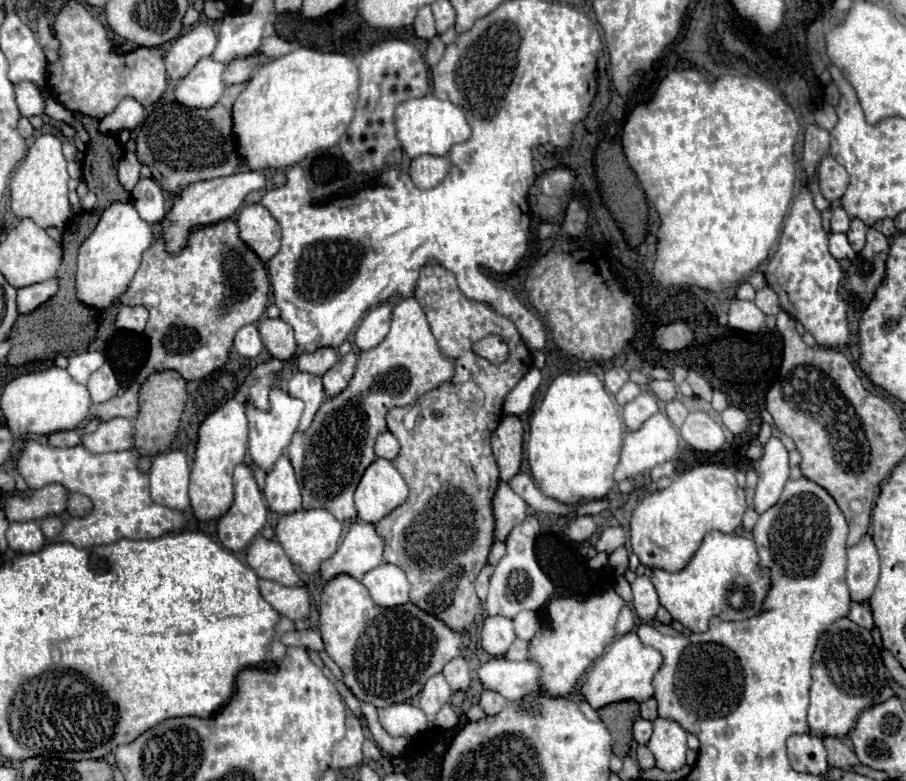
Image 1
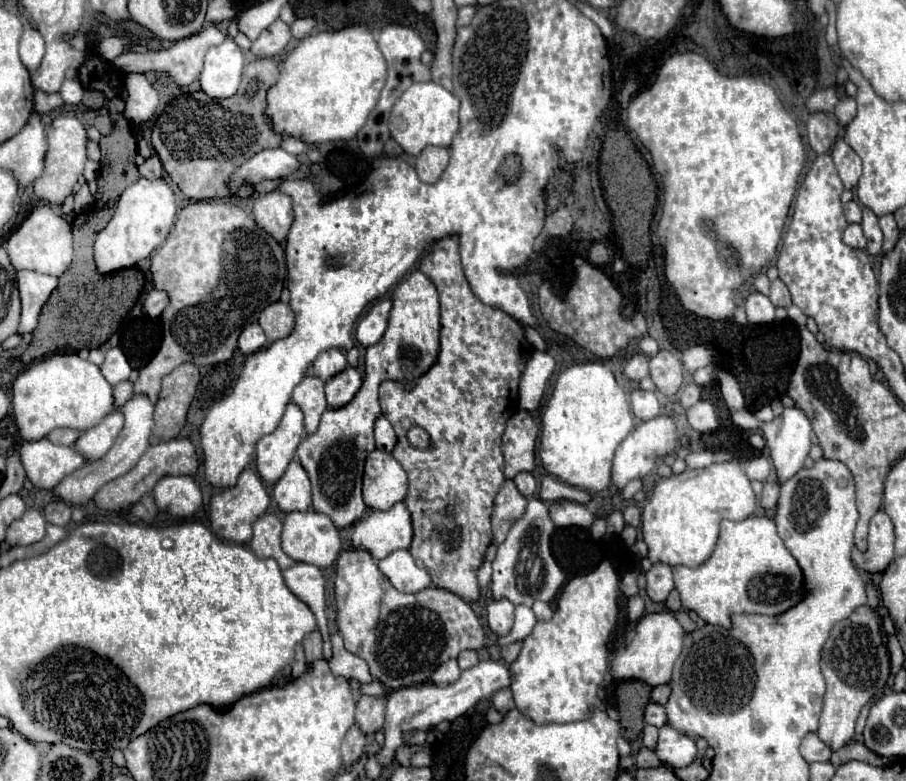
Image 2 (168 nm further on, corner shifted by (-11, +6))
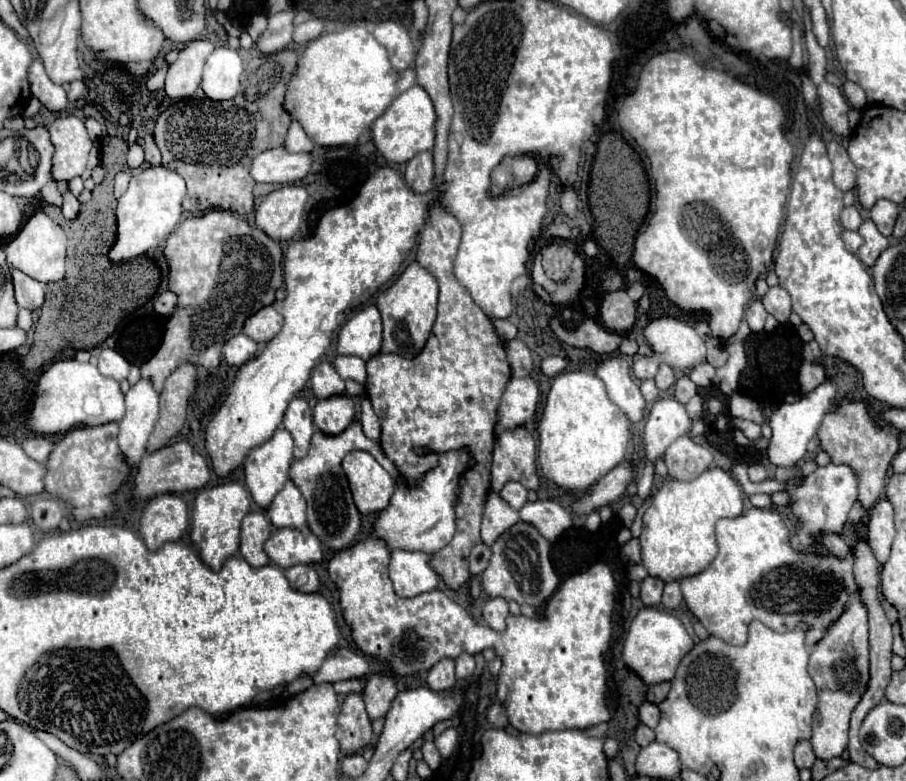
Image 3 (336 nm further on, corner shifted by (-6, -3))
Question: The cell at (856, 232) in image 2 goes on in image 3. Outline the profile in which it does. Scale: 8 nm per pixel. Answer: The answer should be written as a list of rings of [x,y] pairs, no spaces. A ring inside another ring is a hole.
[[[844,230],[842,238],[844,238],[844,244],[846,244],[846,248],[848,248],[852,254],[856,254],[856,252],[858,252],[858,248],[860,248],[860,244],[862,244],[862,236],[860,236],[858,232]]]

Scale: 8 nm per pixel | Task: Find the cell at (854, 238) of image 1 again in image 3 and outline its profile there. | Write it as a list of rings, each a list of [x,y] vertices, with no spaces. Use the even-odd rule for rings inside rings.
[[[866,220],[860,228],[858,228],[858,234],[864,238],[864,244],[860,246],[858,250],[858,256],[860,260],[870,268],[874,266],[874,262],[878,260],[878,256],[888,248],[888,238],[884,238],[878,228],[874,226],[872,220]]]

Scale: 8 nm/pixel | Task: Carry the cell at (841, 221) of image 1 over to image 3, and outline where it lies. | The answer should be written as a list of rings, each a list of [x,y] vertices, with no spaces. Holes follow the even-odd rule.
[[[848,206],[840,214],[840,222],[842,222],[842,226],[846,230],[858,230],[860,224],[862,224],[862,216],[860,216],[860,212],[858,212],[856,206]]]

